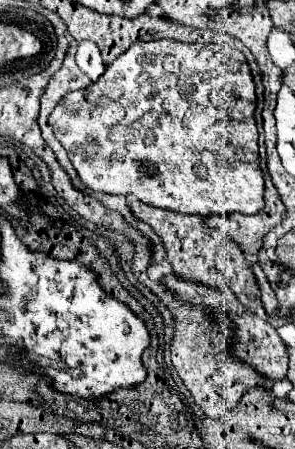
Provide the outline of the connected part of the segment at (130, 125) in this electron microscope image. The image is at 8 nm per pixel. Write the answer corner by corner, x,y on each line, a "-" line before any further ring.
151,40
151,42
137,42
133,44
125,54
121,54
113,64
107,66
101,80
93,82
85,90
77,90
73,94
67,94
59,106
55,106
49,124
53,126
53,132
57,140
67,150
73,168
77,170
81,182
99,194
121,194
139,202
145,202
155,208
179,212
179,214
199,214
199,216
211,216
211,214
257,214
263,210
263,176
259,170
259,148
257,148
257,126
255,126
255,84
253,76
249,72
245,56
231,48
231,46
217,46
217,44
183,44
177,40

